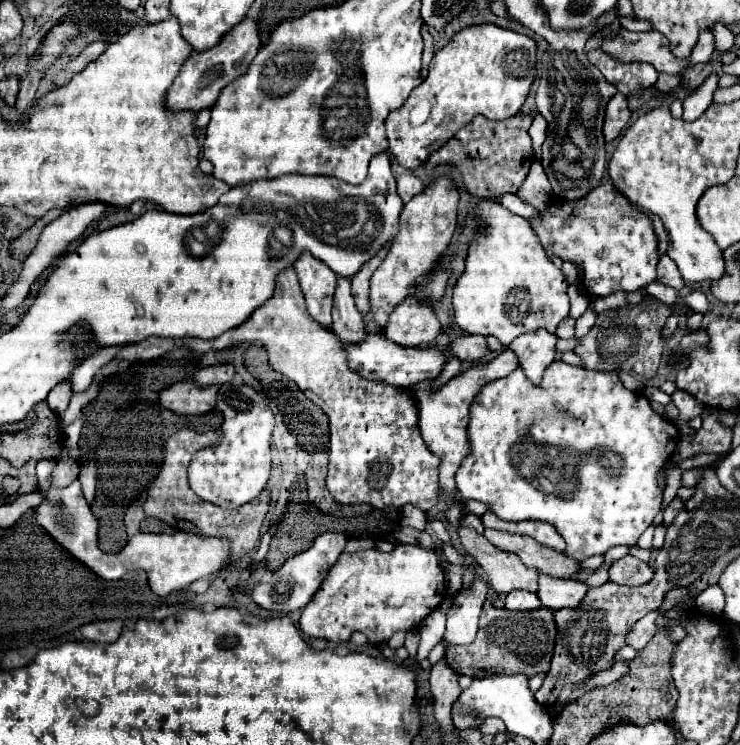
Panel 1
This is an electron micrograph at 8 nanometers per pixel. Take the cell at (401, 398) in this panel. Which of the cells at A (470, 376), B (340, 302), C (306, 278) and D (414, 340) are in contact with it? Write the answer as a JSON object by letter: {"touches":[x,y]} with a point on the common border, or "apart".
{"A":{"touches":[425,441]},"B":{"touches":[336,335]},"C":{"touches":[305,301]},"D":"apart"}

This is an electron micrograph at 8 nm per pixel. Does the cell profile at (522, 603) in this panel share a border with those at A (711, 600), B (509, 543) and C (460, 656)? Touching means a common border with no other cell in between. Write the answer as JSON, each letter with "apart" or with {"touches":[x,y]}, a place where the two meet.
{"A":"apart","B":"apart","C":{"touches":[521,611]}}

